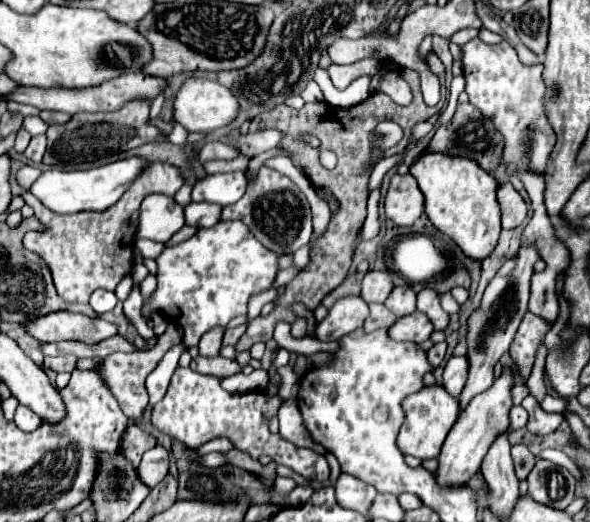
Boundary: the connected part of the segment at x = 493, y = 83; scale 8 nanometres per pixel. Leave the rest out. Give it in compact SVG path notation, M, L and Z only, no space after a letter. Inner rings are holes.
M474 38L460 46L460 50L470 104L486 114L494 122L496 130L506 138L504 162L510 164L514 172L518 172L518 168L532 168L544 174L546 160L556 138L546 122L546 114L542 112L542 96L546 92L542 66L524 66L508 42L486 44L480 38Z

